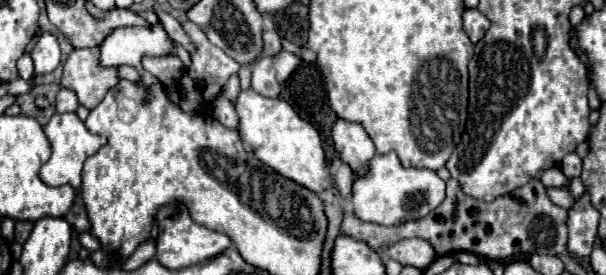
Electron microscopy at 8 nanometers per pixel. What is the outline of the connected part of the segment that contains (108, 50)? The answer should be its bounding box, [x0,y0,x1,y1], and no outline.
[100,22,174,88]

